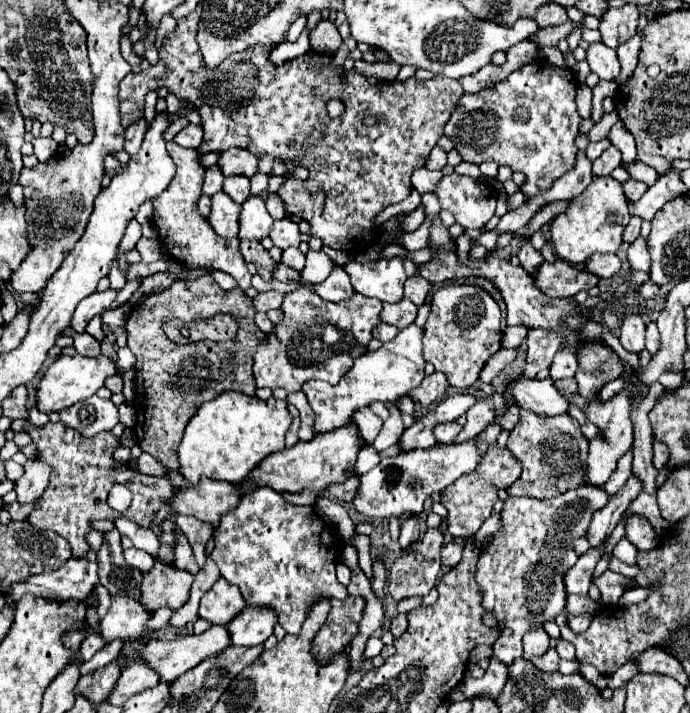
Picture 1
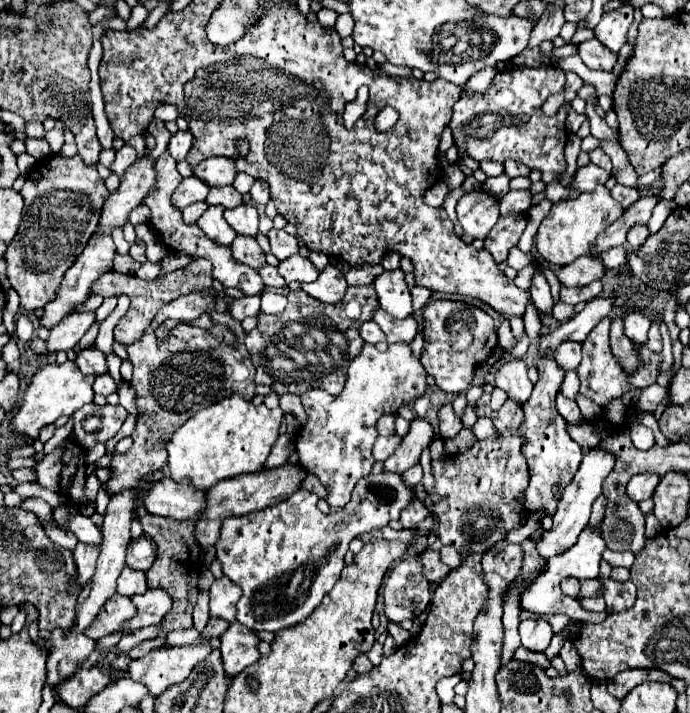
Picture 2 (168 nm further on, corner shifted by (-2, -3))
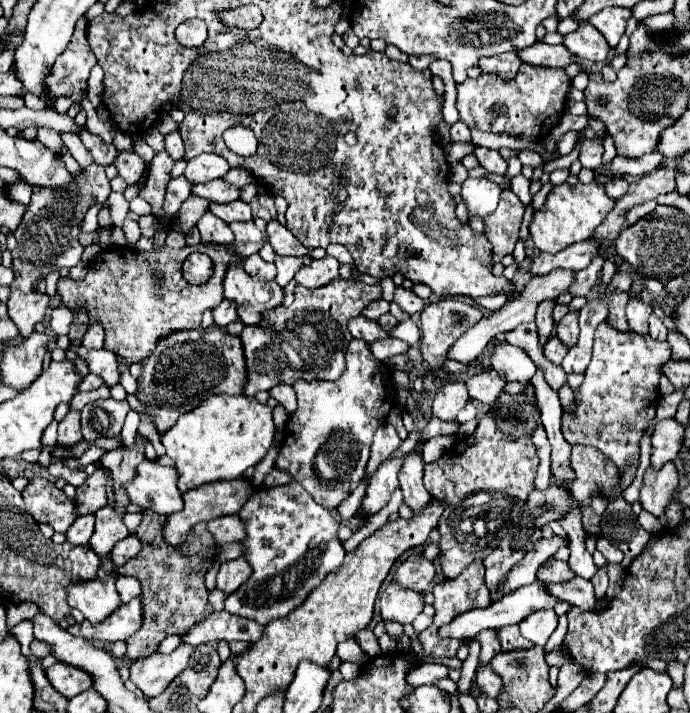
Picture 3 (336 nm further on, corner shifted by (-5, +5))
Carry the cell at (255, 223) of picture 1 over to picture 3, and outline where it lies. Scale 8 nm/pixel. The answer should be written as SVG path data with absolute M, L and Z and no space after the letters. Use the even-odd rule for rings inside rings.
M235 200L229 204L209 204L209 212L227 224L251 220L251 208L243 200Z

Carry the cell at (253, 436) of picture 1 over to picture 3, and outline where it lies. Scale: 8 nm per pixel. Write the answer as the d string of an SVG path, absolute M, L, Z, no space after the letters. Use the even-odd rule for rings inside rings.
M243 394L207 396L197 408L179 416L175 426L161 436L161 444L179 472L179 490L187 492L201 484L239 478L267 454L273 434L275 426L269 406Z

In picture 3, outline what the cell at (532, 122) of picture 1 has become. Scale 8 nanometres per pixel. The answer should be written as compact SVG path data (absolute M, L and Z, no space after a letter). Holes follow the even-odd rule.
M523 64L517 76L509 82L503 82L497 74L481 74L475 80L467 78L457 86L457 110L469 128L493 134L527 134L533 138L545 138L565 112L569 88L571 78L563 68Z

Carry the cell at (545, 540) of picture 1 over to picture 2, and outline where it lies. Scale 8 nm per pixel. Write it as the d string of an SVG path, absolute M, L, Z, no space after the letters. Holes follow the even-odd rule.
M526 538L520 546L524 550L524 562L522 562L522 568L520 568L518 576L512 580L510 586L520 586L520 594L524 594L536 582L540 572L544 572L546 558L542 558L536 552L536 542L530 540L530 538Z

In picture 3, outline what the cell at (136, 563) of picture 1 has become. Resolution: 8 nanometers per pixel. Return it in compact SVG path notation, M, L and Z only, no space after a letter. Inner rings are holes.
M117 576L117 592L121 596L121 604L127 604L131 598L139 596L139 582L131 576Z

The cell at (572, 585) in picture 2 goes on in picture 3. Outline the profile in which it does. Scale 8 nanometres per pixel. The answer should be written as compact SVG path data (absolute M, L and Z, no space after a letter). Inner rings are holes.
M549 558L541 564L539 572L537 572L537 578L541 582L547 582L547 584L555 584L555 582L567 582L571 580L575 574L571 572L569 564L567 562L561 562L561 560L555 560L555 558Z

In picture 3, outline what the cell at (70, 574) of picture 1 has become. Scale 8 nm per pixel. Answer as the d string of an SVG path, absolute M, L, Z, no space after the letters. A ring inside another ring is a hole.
M103 506L95 512L95 532L91 536L89 546L95 550L97 556L107 556L111 548L129 536L127 526L123 524L123 516L119 516L113 508Z

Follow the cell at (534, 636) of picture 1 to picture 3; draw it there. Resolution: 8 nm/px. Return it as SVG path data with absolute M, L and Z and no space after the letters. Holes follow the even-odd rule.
M537 610L519 624L521 634L537 646L545 646L547 638L553 634L555 628L557 628L557 614L553 610Z

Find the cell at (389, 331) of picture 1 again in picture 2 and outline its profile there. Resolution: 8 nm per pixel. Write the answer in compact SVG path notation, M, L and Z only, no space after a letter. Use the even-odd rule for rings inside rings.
M368 320L360 326L360 336L364 342L368 344L378 344L378 342L386 342L386 334L380 330L380 326L374 320Z

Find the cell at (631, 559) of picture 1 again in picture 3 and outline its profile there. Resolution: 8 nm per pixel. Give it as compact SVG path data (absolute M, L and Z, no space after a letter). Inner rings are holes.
M603 536L601 538L597 538L597 550L607 558L607 562L609 564L619 564L621 560L623 560L623 552L619 552L619 548L615 548L609 540L605 540Z

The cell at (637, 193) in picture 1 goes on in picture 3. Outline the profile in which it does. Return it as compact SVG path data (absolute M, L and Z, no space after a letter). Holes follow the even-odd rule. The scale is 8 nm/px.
M617 176L617 178L613 178L613 180L607 180L605 182L605 192L611 196L611 198L621 198L625 192L627 192L627 182L621 178L621 176Z

